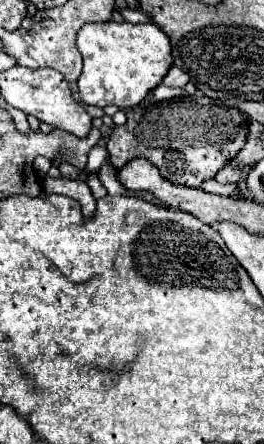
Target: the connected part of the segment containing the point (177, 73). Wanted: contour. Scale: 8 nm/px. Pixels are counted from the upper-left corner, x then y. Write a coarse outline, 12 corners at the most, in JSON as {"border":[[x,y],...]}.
{"border":[[170,67],[164,85],[186,87],[188,75],[182,69]]}

